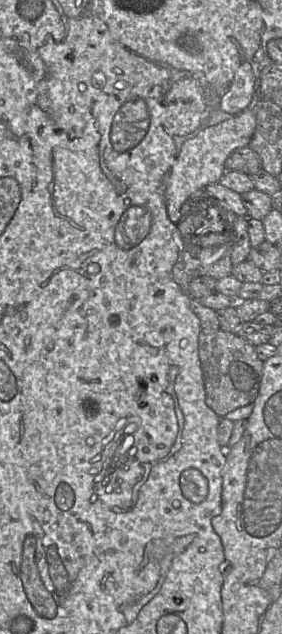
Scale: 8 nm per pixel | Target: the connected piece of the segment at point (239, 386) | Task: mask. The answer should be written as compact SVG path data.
M203 331L199 334L199 359L203 371L206 404L220 417L228 413L253 404L260 387L264 362L256 353L255 346L236 333L223 331Z

